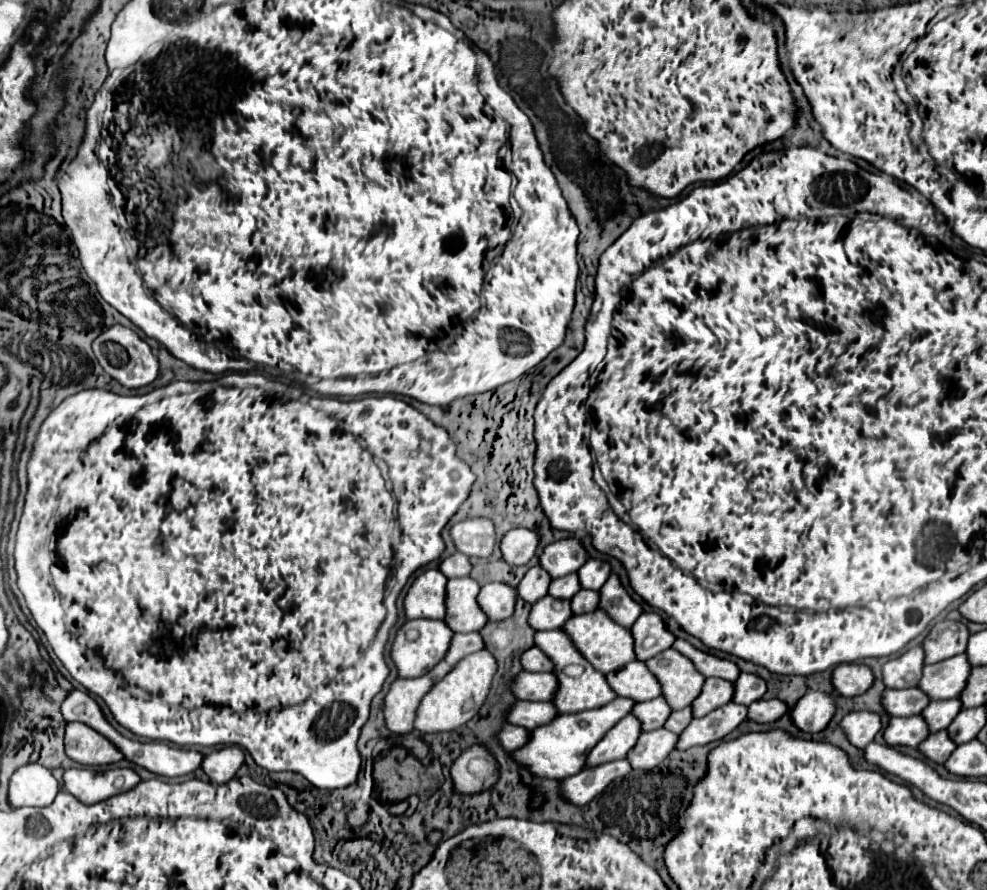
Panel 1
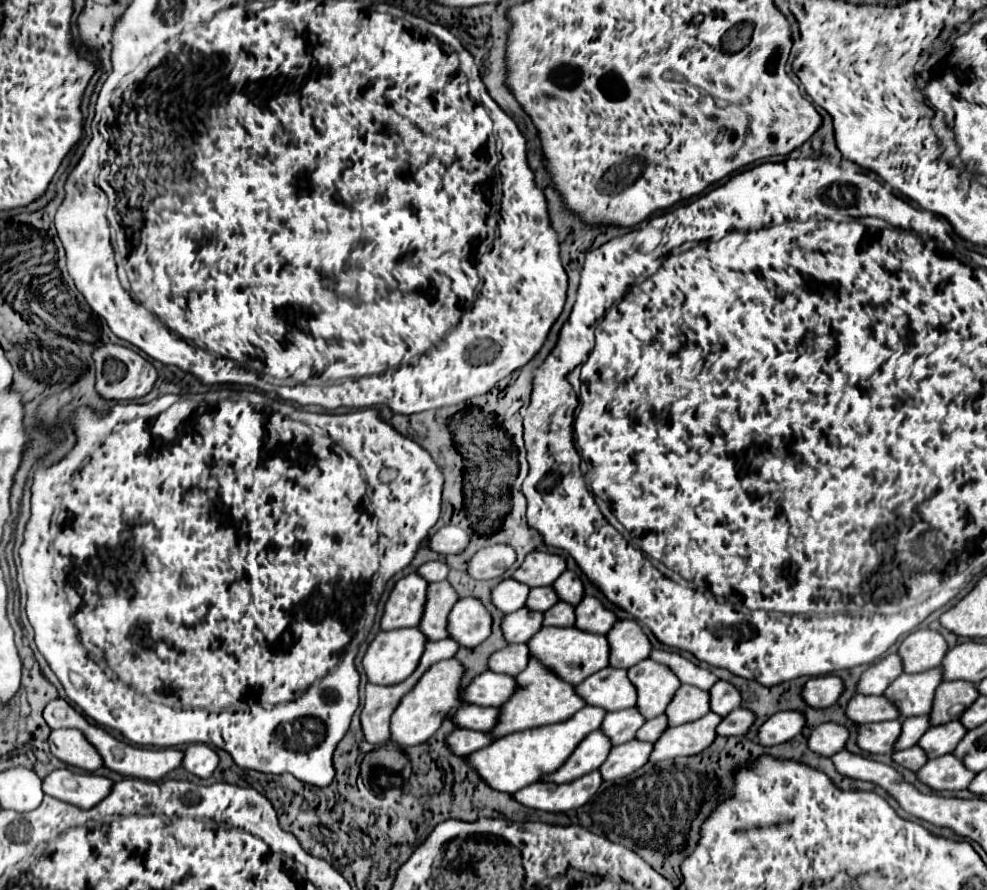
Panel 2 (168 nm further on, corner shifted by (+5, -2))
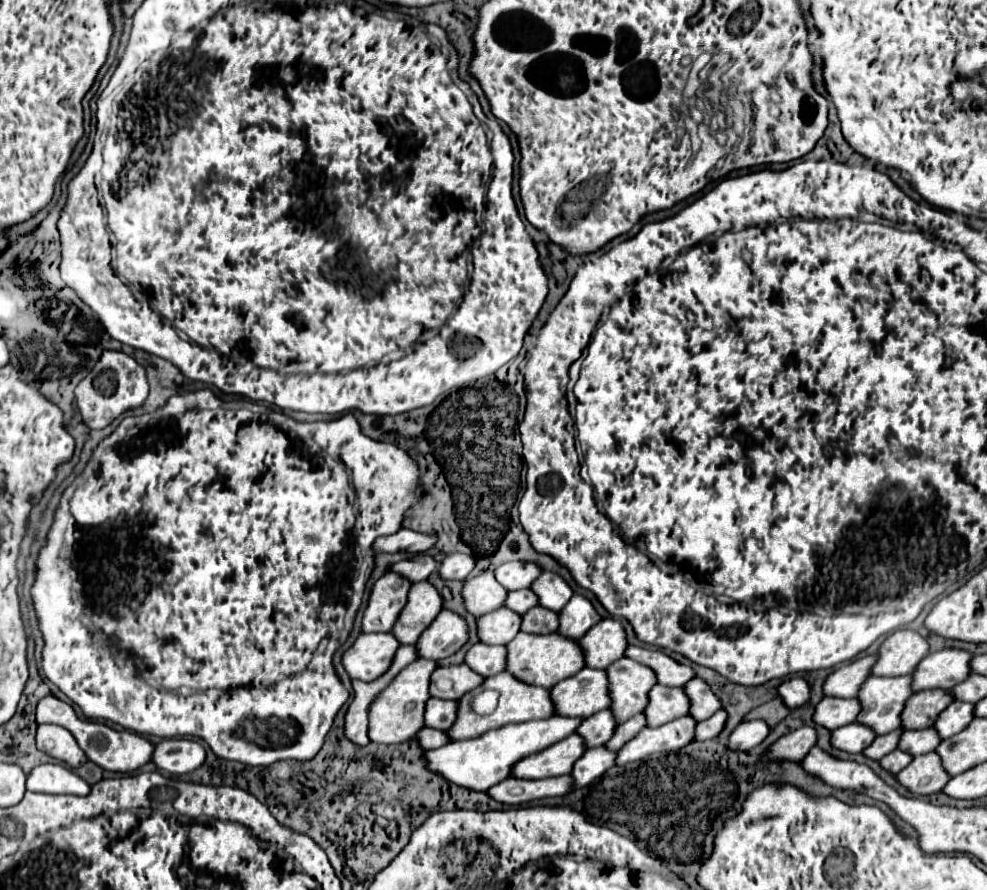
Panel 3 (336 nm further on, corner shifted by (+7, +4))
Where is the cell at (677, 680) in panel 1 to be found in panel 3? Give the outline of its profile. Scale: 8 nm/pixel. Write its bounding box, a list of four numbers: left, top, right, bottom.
[605,658,657,722]

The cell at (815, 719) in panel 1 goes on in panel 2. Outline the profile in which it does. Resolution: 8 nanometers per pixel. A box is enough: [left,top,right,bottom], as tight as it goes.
[759,710,805,746]

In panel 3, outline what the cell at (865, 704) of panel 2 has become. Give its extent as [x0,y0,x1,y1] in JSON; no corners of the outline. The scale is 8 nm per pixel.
[813,698,861,730]

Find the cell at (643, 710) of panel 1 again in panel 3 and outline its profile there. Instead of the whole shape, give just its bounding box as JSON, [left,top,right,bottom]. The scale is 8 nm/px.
[575,710,617,748]

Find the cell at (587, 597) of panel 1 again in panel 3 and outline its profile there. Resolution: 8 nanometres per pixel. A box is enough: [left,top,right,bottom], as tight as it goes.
[521,606,559,634]

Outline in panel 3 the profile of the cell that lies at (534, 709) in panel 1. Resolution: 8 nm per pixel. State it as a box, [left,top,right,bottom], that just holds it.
[423,698,457,730]

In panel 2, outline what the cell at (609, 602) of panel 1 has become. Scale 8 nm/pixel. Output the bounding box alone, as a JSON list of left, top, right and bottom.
[575,596,617,634]

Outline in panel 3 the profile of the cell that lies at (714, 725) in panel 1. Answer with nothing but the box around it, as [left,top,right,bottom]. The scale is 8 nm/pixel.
[615,716,697,766]

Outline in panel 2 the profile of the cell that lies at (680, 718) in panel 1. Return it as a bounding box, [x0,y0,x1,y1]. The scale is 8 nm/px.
[637,714,669,742]

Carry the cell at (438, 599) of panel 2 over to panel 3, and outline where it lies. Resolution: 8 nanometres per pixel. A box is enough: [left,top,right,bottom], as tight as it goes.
[391,582,441,644]

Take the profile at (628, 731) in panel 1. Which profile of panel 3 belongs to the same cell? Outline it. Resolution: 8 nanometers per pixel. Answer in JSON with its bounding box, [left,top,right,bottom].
[511,734,585,780]

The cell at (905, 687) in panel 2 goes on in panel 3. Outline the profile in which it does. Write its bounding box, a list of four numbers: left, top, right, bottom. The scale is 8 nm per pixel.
[855,676,911,736]

